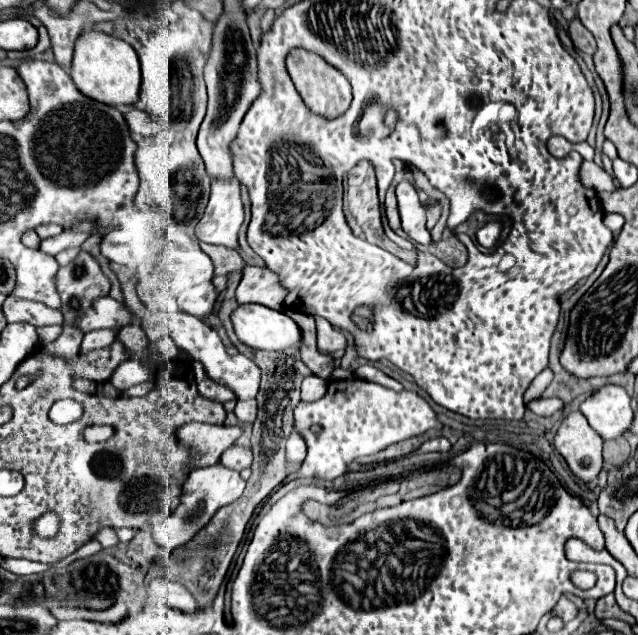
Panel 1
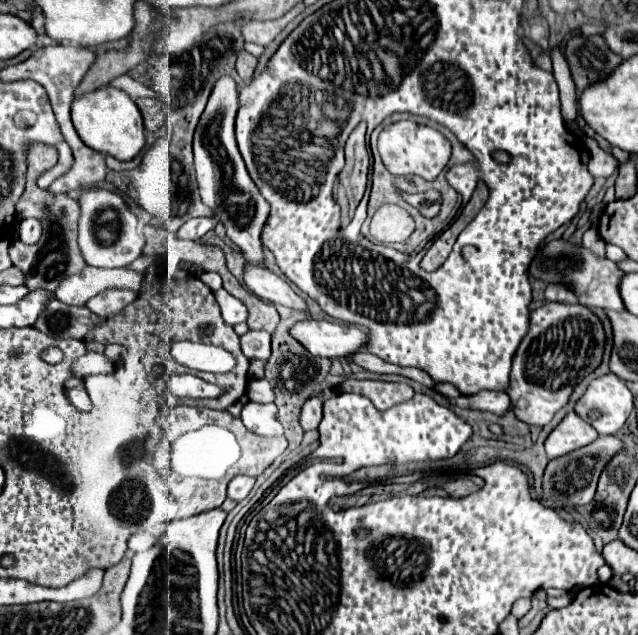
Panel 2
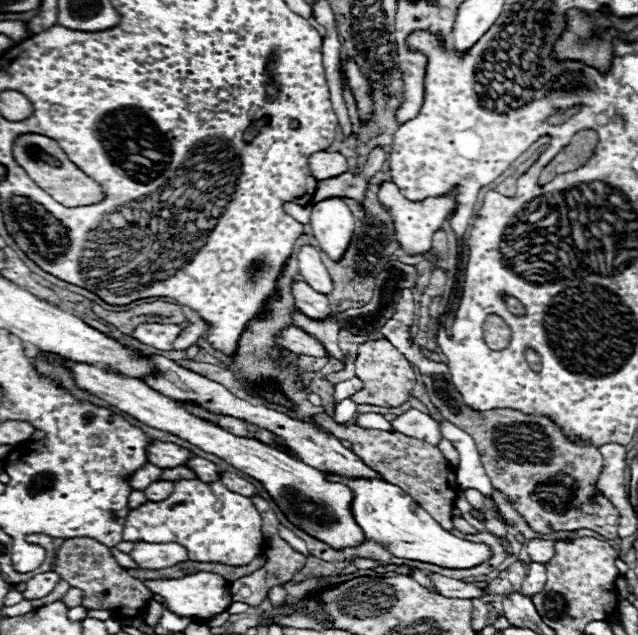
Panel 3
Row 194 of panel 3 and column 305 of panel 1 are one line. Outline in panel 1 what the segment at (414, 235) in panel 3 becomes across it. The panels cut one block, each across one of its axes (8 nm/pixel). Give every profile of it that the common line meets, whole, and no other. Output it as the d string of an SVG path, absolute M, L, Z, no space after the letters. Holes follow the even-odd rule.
M310 374L302 382L302 402L314 402L320 400L326 392L326 380L320 380L318 376ZM292 430L290 436L288 436L286 454L288 454L288 460L290 460L290 462L302 464L304 456L306 456L306 442L304 442L304 438L302 438L302 434L300 434L298 430Z

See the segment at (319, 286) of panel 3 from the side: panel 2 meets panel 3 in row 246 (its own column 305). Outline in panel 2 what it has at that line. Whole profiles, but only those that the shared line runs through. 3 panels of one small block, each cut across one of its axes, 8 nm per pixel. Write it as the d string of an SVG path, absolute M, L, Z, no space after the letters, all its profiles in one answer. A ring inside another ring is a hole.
M246 266L244 272L244 282L246 286L262 300L268 300L272 304L282 304L300 312L308 314L308 306L304 302L304 298L300 298L286 280L282 280L280 276L276 276L272 270L268 268L252 268Z

